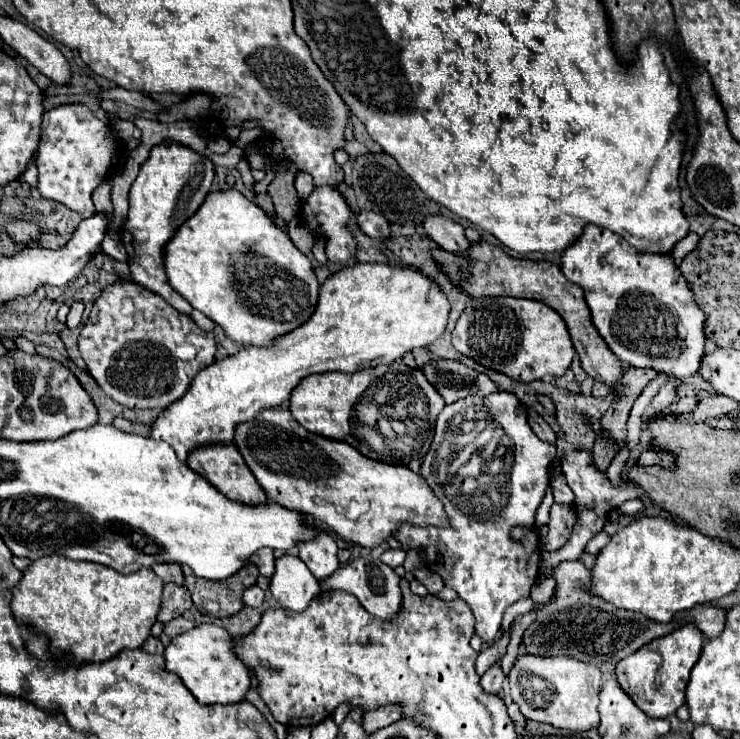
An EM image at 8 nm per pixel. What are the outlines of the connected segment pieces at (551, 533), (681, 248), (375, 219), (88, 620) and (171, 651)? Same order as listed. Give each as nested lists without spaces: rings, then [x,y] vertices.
[[[552,504],[548,534],[542,538],[542,550],[558,550],[570,538],[578,516],[572,504]]]
[[[688,232],[688,236],[686,236],[686,238],[682,238],[682,240],[674,246],[672,256],[676,258],[676,264],[680,262],[680,258],[682,258],[682,256],[686,256],[686,254],[696,246],[696,242],[698,242],[698,236],[696,236],[694,232]]]
[[[360,210],[356,220],[358,220],[358,230],[362,234],[366,234],[368,238],[386,240],[390,236],[390,222],[382,214],[376,214],[370,210]]]
[[[44,556],[34,560],[26,570],[18,586],[14,588],[12,610],[14,616],[46,632],[50,638],[50,650],[56,654],[70,652],[76,662],[104,662],[118,654],[122,648],[142,648],[148,640],[152,626],[156,624],[158,604],[162,604],[164,582],[150,568],[140,568],[134,574],[118,574],[112,568],[94,562],[74,562],[66,556]]]
[[[198,624],[196,628],[172,638],[172,644],[164,650],[166,670],[178,674],[200,704],[238,704],[246,700],[250,670],[238,658],[234,646],[236,642],[226,628],[216,624]]]

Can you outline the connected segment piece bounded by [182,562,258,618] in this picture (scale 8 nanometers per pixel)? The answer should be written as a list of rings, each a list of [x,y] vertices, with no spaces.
[[[248,562],[242,572],[236,572],[230,576],[230,580],[198,580],[190,568],[182,566],[184,570],[184,584],[192,594],[194,606],[212,618],[226,618],[234,616],[244,608],[242,604],[242,592],[256,584],[258,568]]]

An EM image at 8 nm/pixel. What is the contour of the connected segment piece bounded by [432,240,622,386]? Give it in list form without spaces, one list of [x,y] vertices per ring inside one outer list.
[[[484,240],[470,244],[468,254],[464,252],[462,256],[458,256],[456,252],[446,252],[444,248],[432,248],[432,258],[438,264],[438,268],[448,276],[448,280],[462,294],[468,294],[472,298],[516,296],[516,298],[532,298],[532,300],[548,304],[564,318],[586,374],[596,380],[602,380],[606,384],[612,384],[612,386],[620,380],[620,376],[622,376],[620,360],[610,352],[610,348],[604,344],[604,340],[592,326],[590,310],[586,306],[582,288],[576,286],[574,282],[570,282],[562,274],[560,266],[556,266],[552,262],[532,262],[532,260],[512,258],[500,246],[494,246]]]

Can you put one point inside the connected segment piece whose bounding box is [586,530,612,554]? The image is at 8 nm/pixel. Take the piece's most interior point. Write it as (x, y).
(602, 538)

